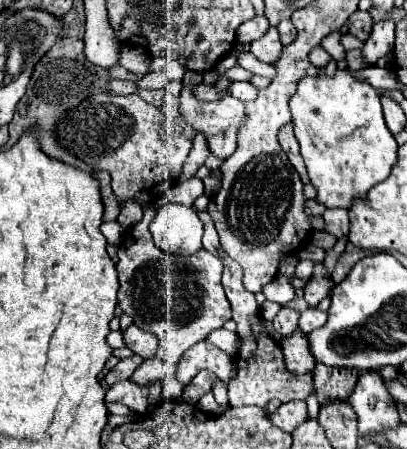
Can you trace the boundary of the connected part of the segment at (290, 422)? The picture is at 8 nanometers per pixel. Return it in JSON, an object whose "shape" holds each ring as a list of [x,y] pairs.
{"shape":[[[301,401],[283,403],[275,413],[269,413],[269,421],[285,433],[293,433],[303,421],[307,421],[307,405]]]}

